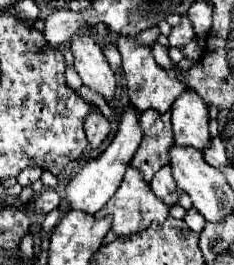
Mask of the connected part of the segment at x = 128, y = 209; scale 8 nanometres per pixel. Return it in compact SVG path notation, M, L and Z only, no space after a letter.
M129 167L117 193L95 217L105 215L113 217L111 229L121 237L139 233L153 221L163 223L169 215L169 207L151 193L143 175Z

